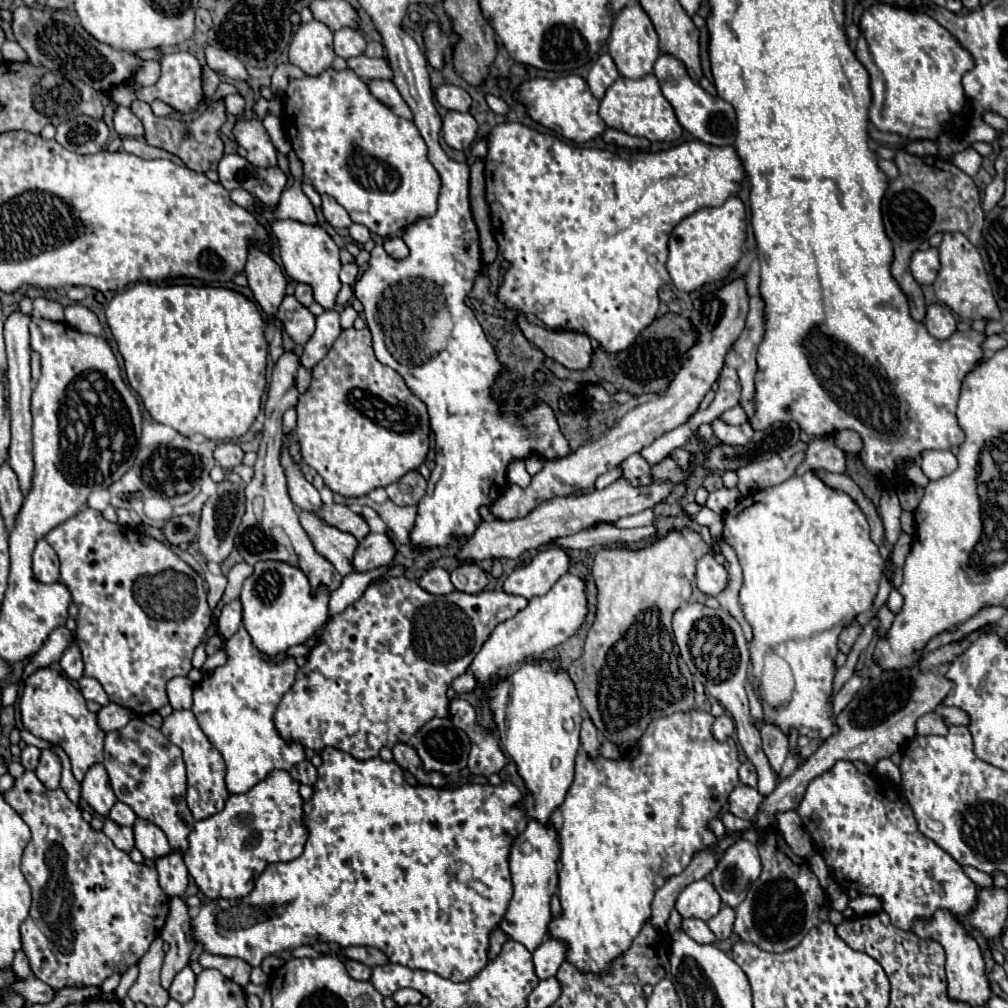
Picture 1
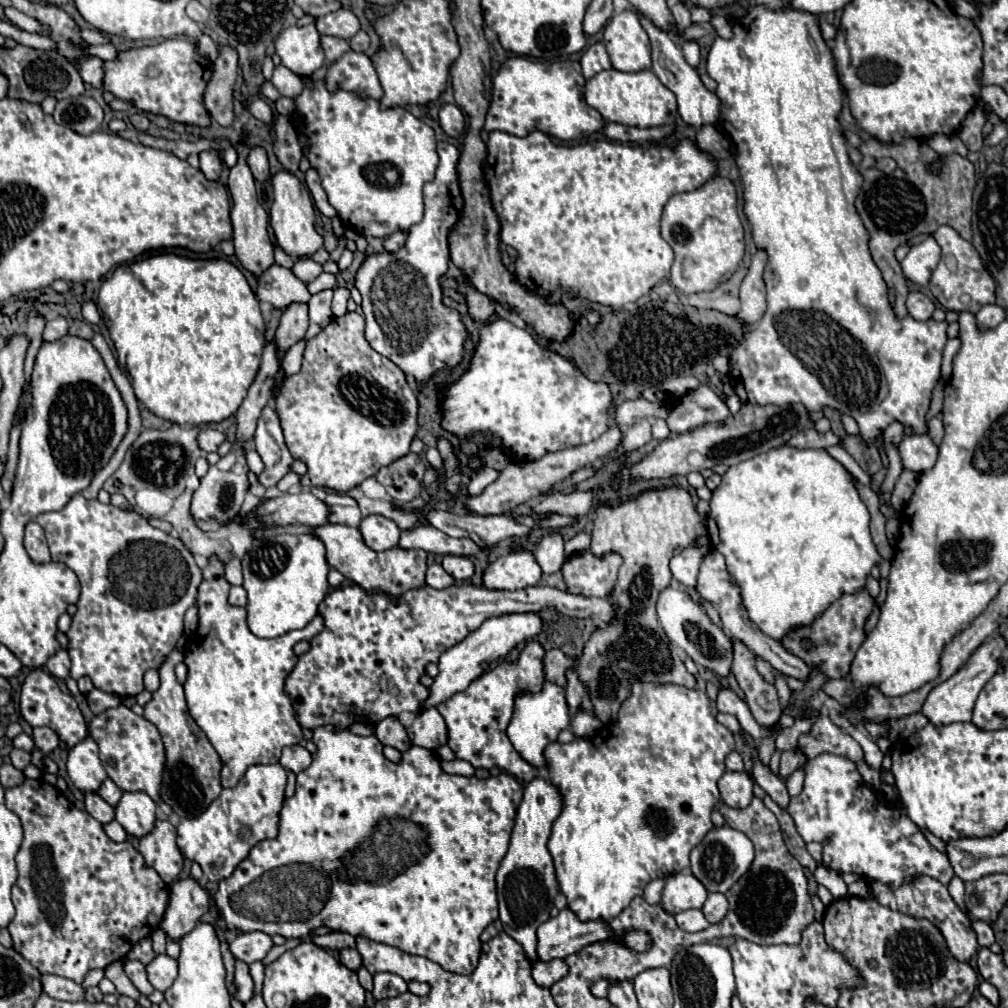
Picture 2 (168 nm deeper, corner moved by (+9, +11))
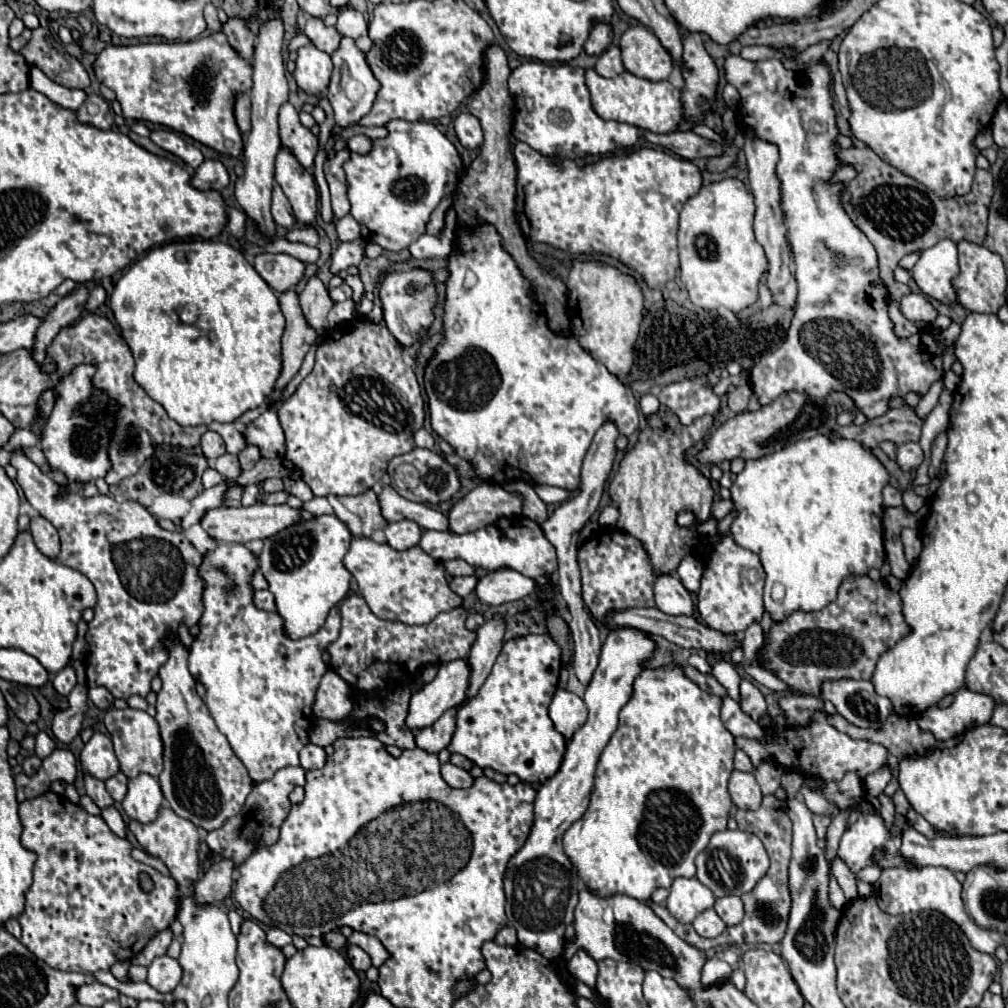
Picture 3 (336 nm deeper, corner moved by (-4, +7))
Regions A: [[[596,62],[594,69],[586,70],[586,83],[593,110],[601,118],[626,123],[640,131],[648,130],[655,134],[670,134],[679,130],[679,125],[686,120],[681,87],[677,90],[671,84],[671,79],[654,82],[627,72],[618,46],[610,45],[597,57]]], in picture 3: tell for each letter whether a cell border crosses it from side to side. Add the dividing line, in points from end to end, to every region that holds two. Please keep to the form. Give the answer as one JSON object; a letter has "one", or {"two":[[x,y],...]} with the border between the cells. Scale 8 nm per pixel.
{"A":{"two":[[594,68],[599,75],[604,77],[612,77],[625,71]]}}

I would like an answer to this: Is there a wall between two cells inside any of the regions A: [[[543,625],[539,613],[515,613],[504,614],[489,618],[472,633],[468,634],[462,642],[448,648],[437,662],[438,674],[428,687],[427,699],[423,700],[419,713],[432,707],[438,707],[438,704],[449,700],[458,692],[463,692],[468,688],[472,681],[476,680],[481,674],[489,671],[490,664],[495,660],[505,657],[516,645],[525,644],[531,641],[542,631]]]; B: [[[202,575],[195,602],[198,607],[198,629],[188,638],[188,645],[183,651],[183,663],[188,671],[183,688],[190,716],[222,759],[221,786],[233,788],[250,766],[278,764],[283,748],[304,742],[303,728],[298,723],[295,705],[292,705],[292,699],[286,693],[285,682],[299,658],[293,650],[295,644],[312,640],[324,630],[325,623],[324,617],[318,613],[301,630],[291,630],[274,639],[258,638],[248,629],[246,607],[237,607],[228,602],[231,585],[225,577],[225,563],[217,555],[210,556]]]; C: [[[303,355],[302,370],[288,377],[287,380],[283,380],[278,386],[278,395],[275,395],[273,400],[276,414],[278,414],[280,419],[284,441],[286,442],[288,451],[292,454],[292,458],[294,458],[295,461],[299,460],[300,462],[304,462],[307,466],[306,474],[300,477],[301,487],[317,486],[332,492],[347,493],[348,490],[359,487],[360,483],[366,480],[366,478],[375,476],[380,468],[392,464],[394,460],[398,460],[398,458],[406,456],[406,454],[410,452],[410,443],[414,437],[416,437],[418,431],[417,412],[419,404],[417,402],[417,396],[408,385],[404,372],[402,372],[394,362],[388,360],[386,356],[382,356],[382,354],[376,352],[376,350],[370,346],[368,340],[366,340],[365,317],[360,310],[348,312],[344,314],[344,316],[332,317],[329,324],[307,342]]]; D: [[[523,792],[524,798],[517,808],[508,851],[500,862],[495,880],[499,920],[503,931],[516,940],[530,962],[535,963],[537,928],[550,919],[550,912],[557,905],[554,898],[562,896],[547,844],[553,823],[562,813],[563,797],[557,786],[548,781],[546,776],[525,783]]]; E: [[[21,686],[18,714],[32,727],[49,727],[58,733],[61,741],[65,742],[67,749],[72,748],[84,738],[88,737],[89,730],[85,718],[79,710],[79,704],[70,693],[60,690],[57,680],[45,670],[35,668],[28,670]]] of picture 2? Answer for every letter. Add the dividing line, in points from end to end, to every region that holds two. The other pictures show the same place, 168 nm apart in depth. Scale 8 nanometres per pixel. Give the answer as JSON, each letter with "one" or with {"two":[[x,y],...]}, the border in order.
{"A":"one","B":"one","C":"one","D":"one","E":"one"}

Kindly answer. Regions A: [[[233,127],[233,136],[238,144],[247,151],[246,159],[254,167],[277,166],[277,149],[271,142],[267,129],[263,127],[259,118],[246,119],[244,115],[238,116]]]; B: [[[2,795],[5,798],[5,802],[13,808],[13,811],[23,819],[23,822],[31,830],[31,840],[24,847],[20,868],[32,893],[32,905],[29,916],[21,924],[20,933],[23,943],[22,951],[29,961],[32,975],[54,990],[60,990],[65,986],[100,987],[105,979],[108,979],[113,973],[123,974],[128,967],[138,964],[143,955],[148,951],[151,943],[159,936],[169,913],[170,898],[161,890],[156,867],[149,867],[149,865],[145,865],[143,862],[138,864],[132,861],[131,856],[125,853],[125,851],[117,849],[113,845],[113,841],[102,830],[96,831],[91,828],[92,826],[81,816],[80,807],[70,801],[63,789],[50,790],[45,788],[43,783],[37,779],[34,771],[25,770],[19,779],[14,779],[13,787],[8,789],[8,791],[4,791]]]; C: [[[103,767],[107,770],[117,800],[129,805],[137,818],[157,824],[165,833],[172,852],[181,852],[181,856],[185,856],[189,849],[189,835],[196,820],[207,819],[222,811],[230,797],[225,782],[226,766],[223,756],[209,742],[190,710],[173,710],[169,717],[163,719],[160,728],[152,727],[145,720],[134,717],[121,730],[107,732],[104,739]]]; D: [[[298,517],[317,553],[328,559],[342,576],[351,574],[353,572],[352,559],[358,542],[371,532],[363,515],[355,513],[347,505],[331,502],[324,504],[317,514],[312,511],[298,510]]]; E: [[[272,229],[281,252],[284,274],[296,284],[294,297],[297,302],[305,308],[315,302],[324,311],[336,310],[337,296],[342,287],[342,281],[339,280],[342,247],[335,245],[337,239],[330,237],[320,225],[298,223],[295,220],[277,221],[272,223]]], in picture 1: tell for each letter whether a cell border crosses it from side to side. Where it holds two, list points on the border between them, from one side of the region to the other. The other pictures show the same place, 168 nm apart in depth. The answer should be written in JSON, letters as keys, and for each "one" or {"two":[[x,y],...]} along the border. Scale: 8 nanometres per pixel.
{"A":"one","B":"one","C":{"two":[[160,728],[181,752],[186,776],[185,802],[192,816],[196,819]]},"D":{"two":[[315,514],[324,522],[349,532],[359,540]]},"E":{"two":[[296,284],[299,282],[306,284],[312,292],[314,301]]}}

